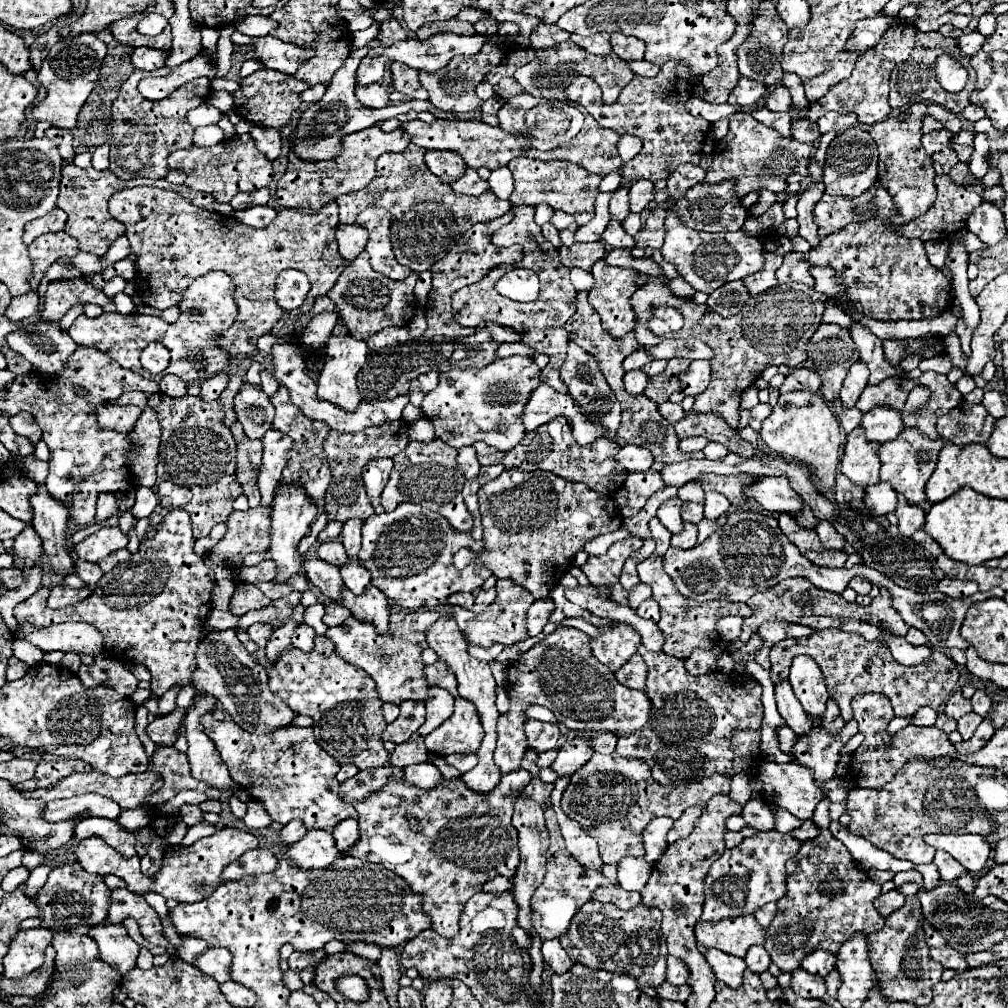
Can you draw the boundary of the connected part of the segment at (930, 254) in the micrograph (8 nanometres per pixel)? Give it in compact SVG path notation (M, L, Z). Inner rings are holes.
M925 241L927 259L929 259L931 263L935 263L937 269L942 270L947 276L952 278L950 270L945 265L947 249L949 249L949 243L947 243L947 241Z

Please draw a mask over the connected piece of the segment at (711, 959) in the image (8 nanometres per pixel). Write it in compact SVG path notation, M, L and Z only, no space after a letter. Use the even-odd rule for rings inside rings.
M709 949L705 953L705 959L707 963L711 965L713 973L717 979L721 979L727 987L735 989L741 985L741 979L743 979L743 971L745 971L745 961L741 957L735 957L735 955L727 955L719 949Z

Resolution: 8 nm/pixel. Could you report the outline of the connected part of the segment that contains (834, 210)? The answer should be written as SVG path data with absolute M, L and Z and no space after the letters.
M877 181L859 197L833 197L823 193L821 201L813 209L815 223L819 225L819 235L827 237L833 231L843 229L855 221L883 219L893 221L895 205L887 189Z

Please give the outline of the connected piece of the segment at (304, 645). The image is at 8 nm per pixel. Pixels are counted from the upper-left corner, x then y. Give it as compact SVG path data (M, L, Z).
M303 623L297 627L297 631L293 635L293 647L301 649L301 651L313 651L313 647L315 647L313 639L315 639L315 629Z

